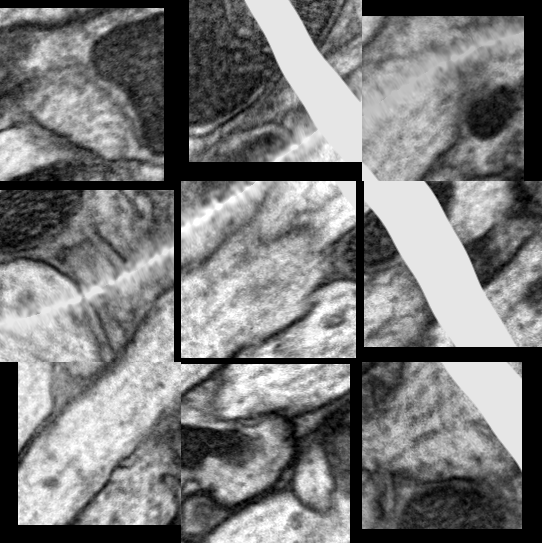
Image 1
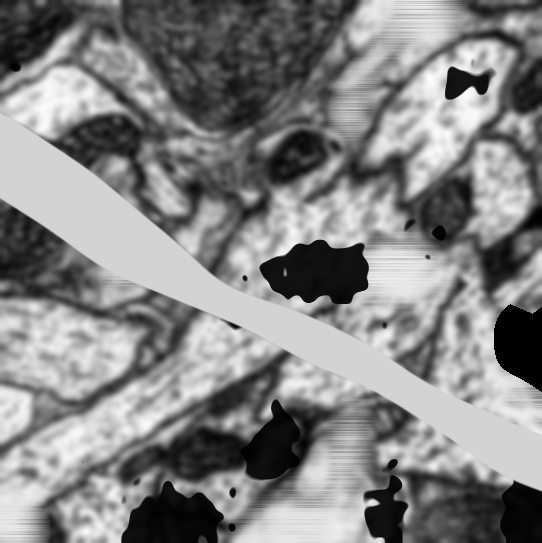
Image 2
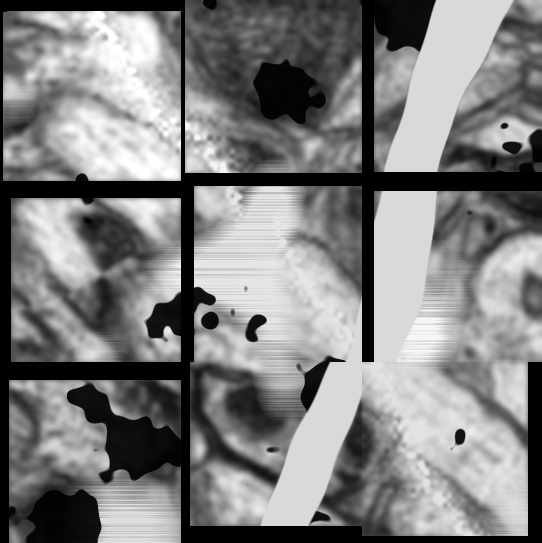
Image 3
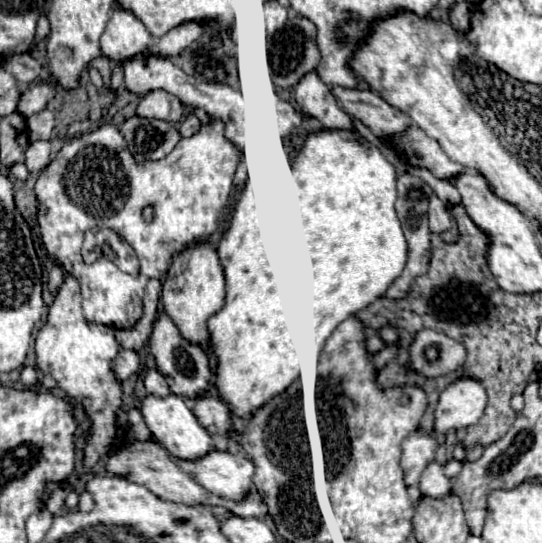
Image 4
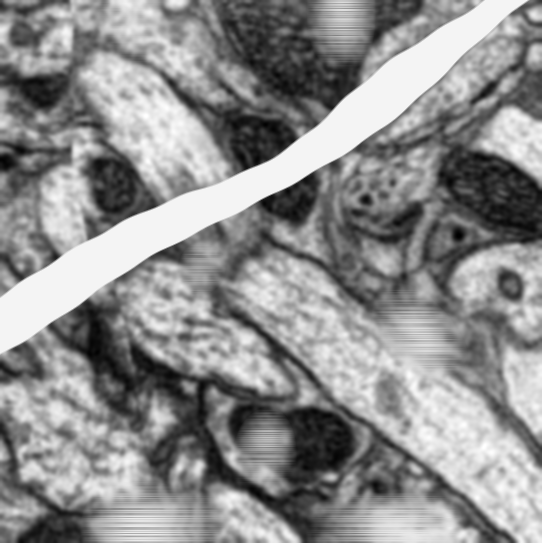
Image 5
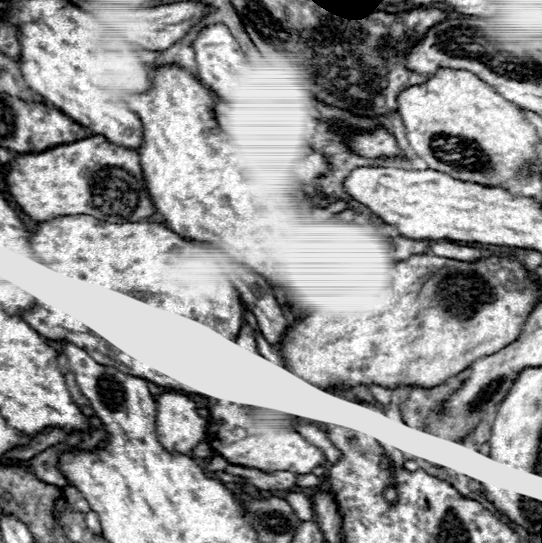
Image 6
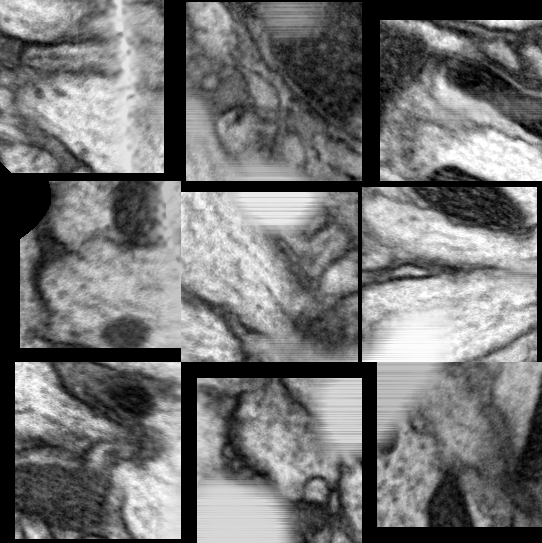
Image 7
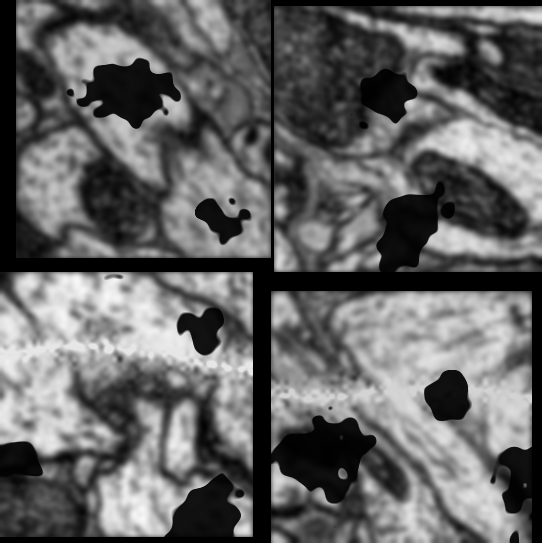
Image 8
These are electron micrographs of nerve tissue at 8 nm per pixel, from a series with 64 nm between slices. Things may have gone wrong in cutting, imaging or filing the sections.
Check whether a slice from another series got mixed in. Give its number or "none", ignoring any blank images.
4

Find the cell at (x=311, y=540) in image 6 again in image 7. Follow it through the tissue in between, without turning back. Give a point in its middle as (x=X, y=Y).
(x=324, y=537)

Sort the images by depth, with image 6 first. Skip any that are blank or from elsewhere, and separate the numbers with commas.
6, 7, 8, 2, 1, 3, 5

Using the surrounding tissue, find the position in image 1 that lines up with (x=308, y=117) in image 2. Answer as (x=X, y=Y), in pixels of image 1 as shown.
(x=279, y=120)

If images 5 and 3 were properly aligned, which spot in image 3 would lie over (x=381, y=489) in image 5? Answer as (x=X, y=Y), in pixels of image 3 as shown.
(x=401, y=482)

